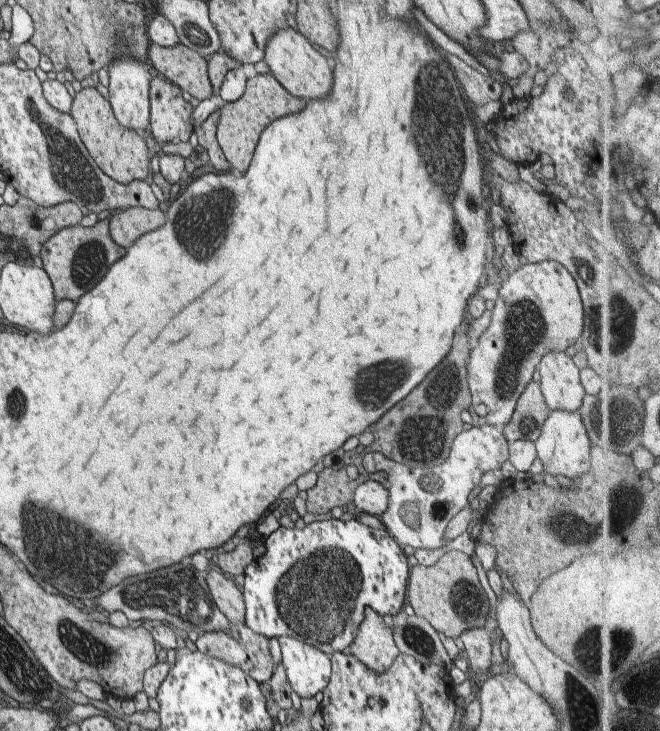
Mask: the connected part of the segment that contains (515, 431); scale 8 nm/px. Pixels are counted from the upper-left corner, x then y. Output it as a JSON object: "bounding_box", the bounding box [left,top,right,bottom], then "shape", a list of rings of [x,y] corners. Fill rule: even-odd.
{"bounding_box":[504,381,550,441],"shape":[[[530,381],[518,399],[511,420],[504,427],[504,436],[511,441],[535,441],[550,410],[541,390],[541,383]]]}

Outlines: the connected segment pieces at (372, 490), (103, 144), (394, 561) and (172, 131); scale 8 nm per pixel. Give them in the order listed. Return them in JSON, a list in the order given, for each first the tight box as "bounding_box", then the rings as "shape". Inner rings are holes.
[{"bounding_box":[354,481,389,516],"shape":[[[376,481],[363,482],[354,492],[354,502],[358,514],[382,516],[389,507],[388,490],[383,483]]]},{"bounding_box":[69,87,150,184],"shape":[[[96,87],[84,88],[73,97],[69,112],[77,124],[79,135],[88,154],[98,164],[103,174],[120,184],[133,180],[145,181],[150,174],[150,158],[141,132],[124,128],[116,120],[110,101],[104,98]]]},{"bounding_box":[243,520,410,654],"shape":[[[315,520],[304,528],[279,527],[264,540],[266,552],[254,559],[244,571],[243,599],[245,623],[251,631],[272,637],[296,637],[324,654],[345,652],[354,642],[368,610],[380,616],[394,616],[406,604],[410,570],[403,548],[385,529],[368,528],[358,520]]]},{"bounding_box":[149,74,193,144],"shape":[[[155,74],[150,81],[149,100],[149,127],[154,140],[157,140],[160,144],[172,142],[173,140],[188,141],[190,134],[193,132],[192,122],[190,122],[193,108],[182,97],[182,89],[164,77]]]}]

